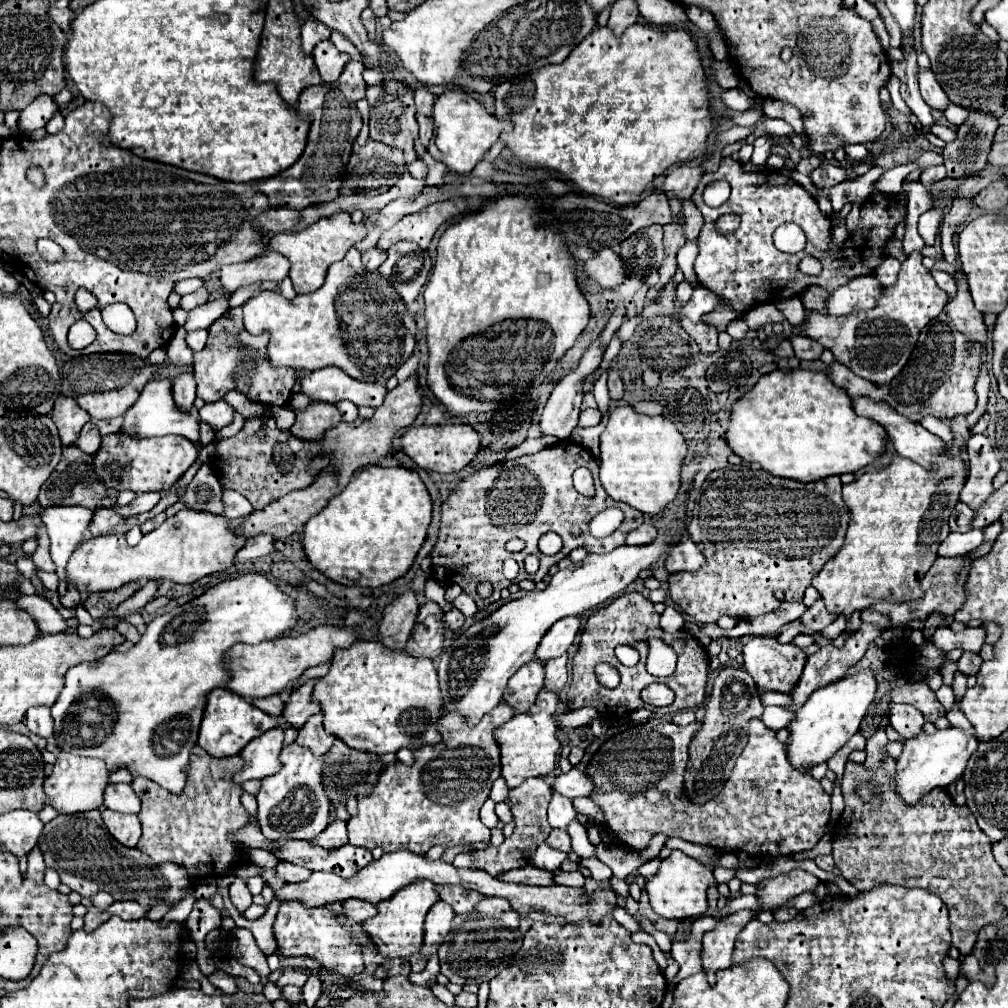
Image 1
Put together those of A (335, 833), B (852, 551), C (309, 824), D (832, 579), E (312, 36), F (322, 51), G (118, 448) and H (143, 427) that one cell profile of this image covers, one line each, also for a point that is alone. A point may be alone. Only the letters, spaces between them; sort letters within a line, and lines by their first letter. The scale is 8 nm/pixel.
A
B D
C
E
F
G
H

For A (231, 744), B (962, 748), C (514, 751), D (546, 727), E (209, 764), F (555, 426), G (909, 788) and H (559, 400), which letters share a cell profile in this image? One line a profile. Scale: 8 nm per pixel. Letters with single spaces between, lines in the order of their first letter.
A
B G
C D
E
F H

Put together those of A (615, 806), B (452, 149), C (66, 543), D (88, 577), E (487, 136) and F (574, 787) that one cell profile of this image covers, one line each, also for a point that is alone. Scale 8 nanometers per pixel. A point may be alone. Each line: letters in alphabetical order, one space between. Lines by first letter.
A
B E
C
D
F

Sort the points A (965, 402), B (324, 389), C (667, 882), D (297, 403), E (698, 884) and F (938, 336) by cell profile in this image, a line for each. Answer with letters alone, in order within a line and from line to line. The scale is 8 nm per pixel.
A F
B
C E
D

